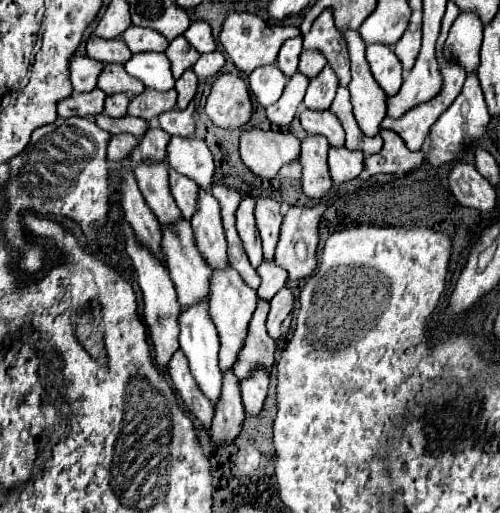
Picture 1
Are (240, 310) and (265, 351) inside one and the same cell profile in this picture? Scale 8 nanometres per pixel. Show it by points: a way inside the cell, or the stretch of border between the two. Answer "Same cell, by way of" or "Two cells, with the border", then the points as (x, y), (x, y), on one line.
Two cells, with the border (232, 370), (239, 350), (243, 347), (246, 340), (247, 328), (258, 299)

